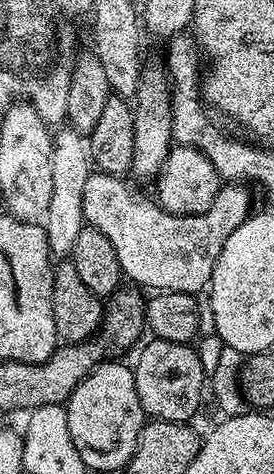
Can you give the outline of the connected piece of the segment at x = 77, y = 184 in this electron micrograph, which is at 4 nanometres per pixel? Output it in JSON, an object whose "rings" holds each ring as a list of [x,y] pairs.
{"rings":[[[63,127],[59,130],[52,138],[53,195],[50,197],[43,228],[47,234],[52,254],[56,258],[63,259],[70,256],[73,245],[77,241],[77,235],[85,225],[83,217],[85,184],[93,171],[86,138],[70,127]]]}

